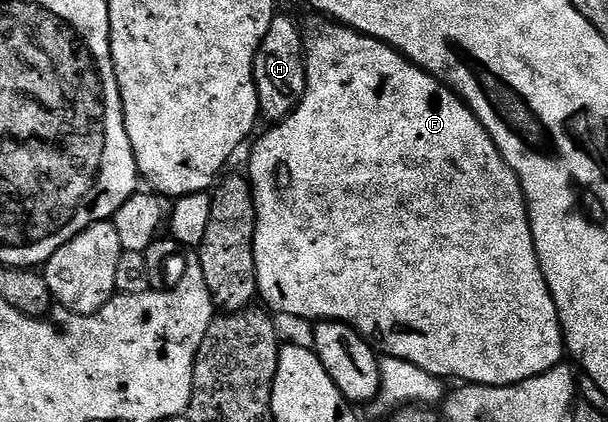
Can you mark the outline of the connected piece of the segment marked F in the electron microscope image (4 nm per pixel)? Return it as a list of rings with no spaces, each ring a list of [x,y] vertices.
[[[313,16],[303,30],[303,41],[305,44],[305,94],[298,102],[293,113],[289,114],[280,122],[270,125],[269,131],[258,140],[253,146],[253,151],[249,154],[249,171],[247,177],[252,185],[253,193],[256,195],[257,204],[257,227],[255,228],[255,240],[253,241],[253,251],[255,252],[255,272],[257,273],[257,292],[260,301],[265,301],[264,305],[270,311],[279,314],[290,314],[300,318],[310,320],[328,320],[331,322],[346,322],[352,326],[362,338],[368,340],[382,355],[399,360],[407,360],[423,372],[427,372],[434,379],[437,378],[458,378],[458,383],[472,384],[474,386],[513,386],[516,382],[522,382],[528,378],[539,376],[551,368],[562,365],[566,357],[565,338],[561,334],[561,321],[555,308],[555,300],[547,288],[547,280],[541,271],[539,256],[535,252],[535,244],[531,236],[529,227],[529,213],[525,207],[525,197],[523,188],[515,176],[515,172],[503,160],[499,148],[491,140],[491,136],[483,128],[483,124],[471,112],[469,105],[462,98],[450,90],[445,83],[440,82],[426,70],[420,70],[414,62],[403,57],[403,55],[388,46],[386,42],[380,42],[377,38],[368,38],[365,34],[360,34],[357,30],[352,30],[350,26],[342,26],[324,16]]]

